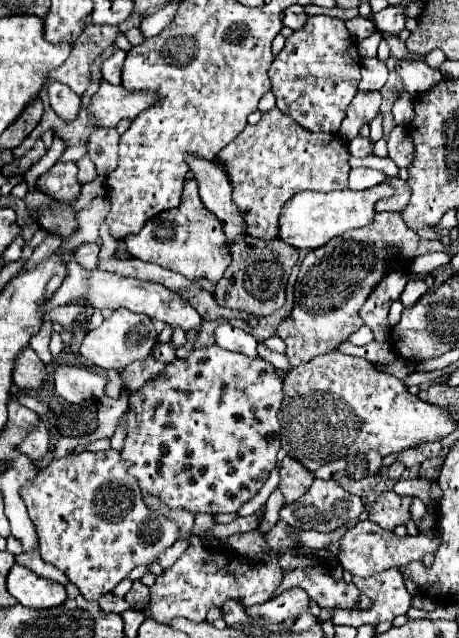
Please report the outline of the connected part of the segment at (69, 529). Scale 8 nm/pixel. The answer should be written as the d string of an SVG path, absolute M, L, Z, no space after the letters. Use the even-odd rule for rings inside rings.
M115 449L95 453L83 451L51 461L49 467L39 471L33 483L21 487L21 497L25 499L31 521L35 523L43 561L63 571L69 581L79 587L79 593L85 599L97 601L101 595L113 591L113 587L123 581L133 567L157 561L157 555L179 539L175 523L163 515L149 513L147 505L143 503L137 479L127 473L121 455Z

